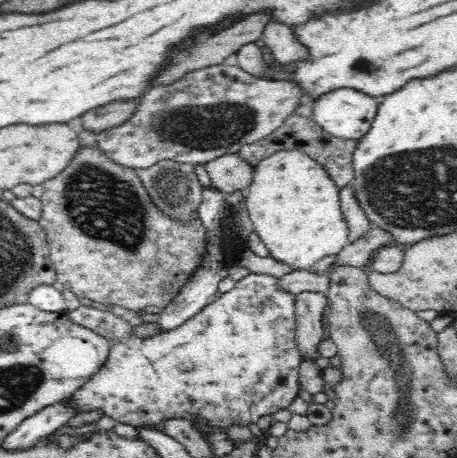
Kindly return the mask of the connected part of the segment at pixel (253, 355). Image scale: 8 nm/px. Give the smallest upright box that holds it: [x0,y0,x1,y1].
[65,273,300,429]

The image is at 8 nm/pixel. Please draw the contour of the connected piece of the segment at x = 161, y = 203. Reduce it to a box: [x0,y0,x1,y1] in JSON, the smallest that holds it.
[135,159,202,221]

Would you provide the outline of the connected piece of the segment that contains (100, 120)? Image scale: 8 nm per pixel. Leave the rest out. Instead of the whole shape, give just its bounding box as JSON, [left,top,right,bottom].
[76,100,138,135]

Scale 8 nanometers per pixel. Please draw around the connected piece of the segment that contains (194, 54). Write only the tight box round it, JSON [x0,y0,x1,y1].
[154,14,270,84]

